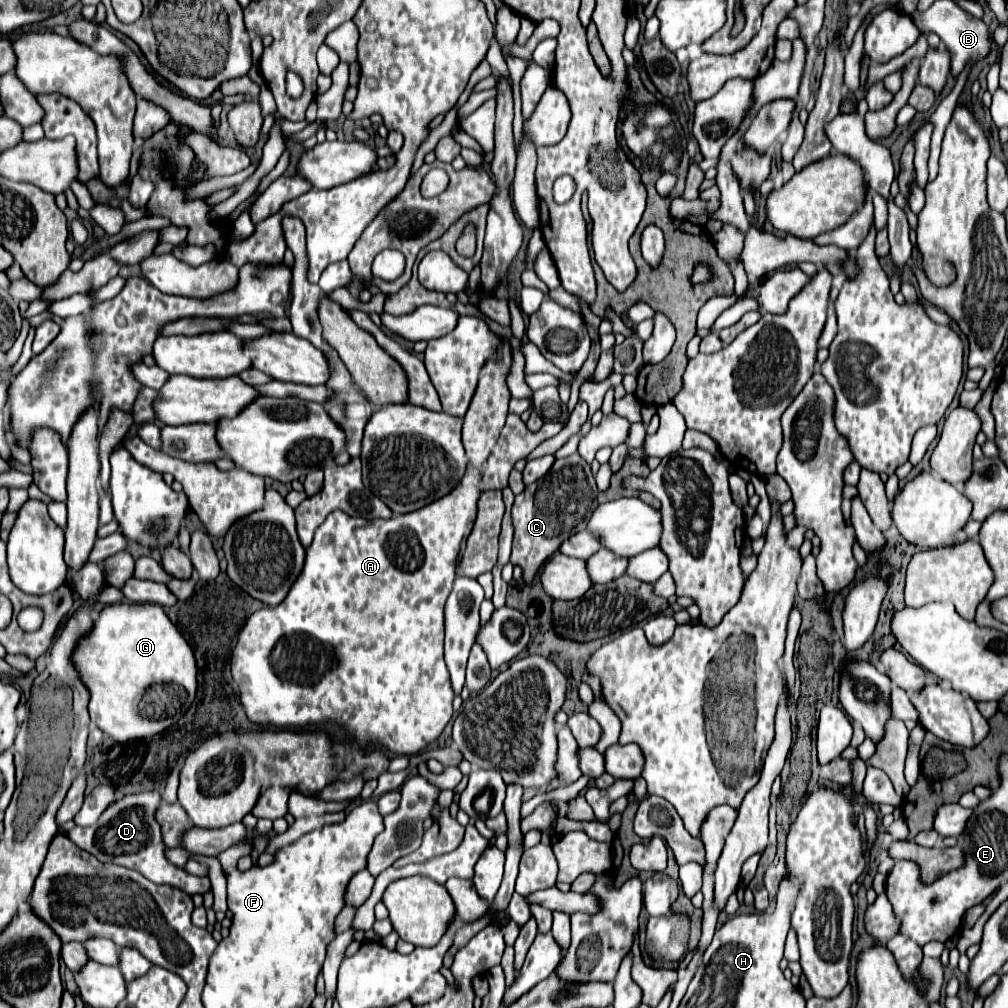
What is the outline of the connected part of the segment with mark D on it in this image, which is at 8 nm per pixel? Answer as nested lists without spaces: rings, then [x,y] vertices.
[[[159,791],[125,795],[117,801],[113,801],[95,825],[73,827],[67,833],[67,837],[71,837],[71,841],[75,841],[75,845],[93,853],[103,863],[115,863],[115,865],[121,865],[127,869],[135,869],[143,877],[147,877],[149,881],[153,881],[157,885],[167,883],[167,885],[175,885],[175,887],[183,889],[189,895],[195,895],[195,893],[203,895],[205,891],[211,889],[209,879],[207,877],[195,877],[195,875],[187,873],[185,869],[177,867],[175,863],[171,863],[167,859],[167,847],[163,843],[161,825],[157,825],[157,819],[155,819],[159,805],[161,805],[161,793]]]

